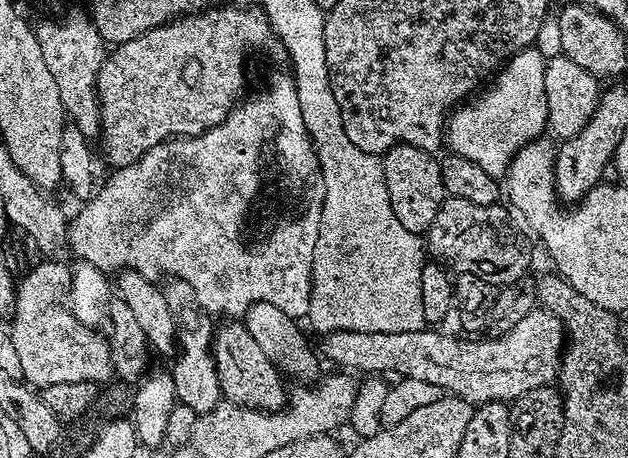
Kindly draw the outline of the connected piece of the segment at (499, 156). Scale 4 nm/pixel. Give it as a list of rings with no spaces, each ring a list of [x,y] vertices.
[[[537,46],[526,47],[506,60],[493,80],[494,107],[498,111],[485,111],[482,107],[455,110],[449,116],[444,132],[449,150],[460,157],[468,157],[468,161],[476,161],[480,169],[495,177],[505,176],[515,155],[535,142],[541,131],[547,130],[548,105],[544,93],[547,62],[547,56],[540,54]]]

